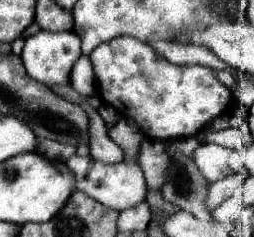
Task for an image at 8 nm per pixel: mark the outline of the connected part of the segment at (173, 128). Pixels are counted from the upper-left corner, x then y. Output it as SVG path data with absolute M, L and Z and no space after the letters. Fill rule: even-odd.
M119 36L99 44L89 58L99 82L101 98L123 118L133 120L139 130L153 140L175 140L199 134L233 98L231 90L217 80L213 68L171 64L149 44L131 36Z

